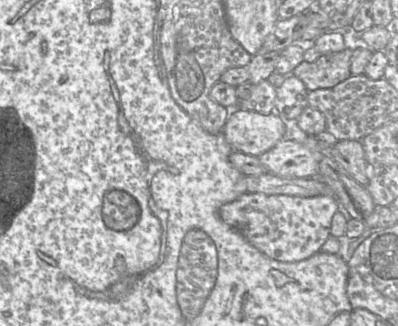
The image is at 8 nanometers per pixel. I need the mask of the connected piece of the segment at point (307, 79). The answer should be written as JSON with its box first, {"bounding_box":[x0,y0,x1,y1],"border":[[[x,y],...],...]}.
{"bounding_box":[293,49,353,91],"border":[[[344,49],[341,52],[322,54],[316,61],[305,60],[293,71],[308,91],[332,88],[348,79],[351,74],[351,57],[353,50]]]}

